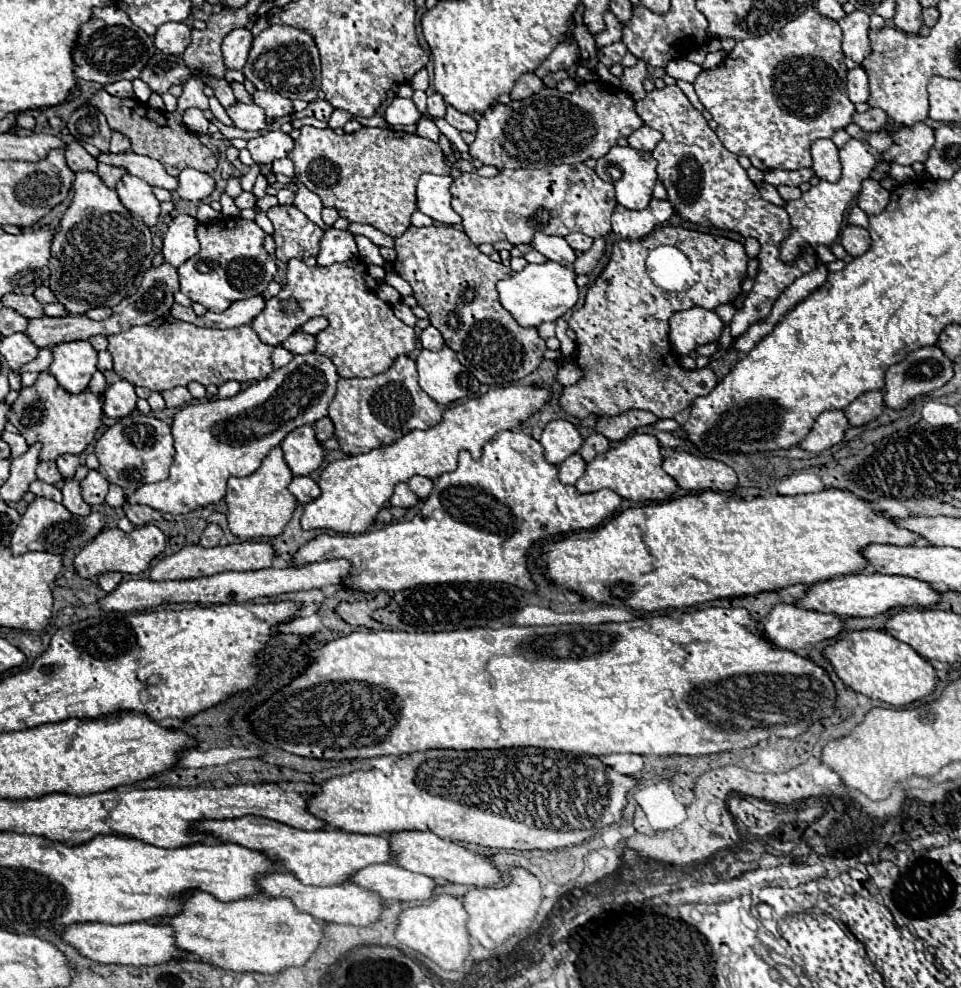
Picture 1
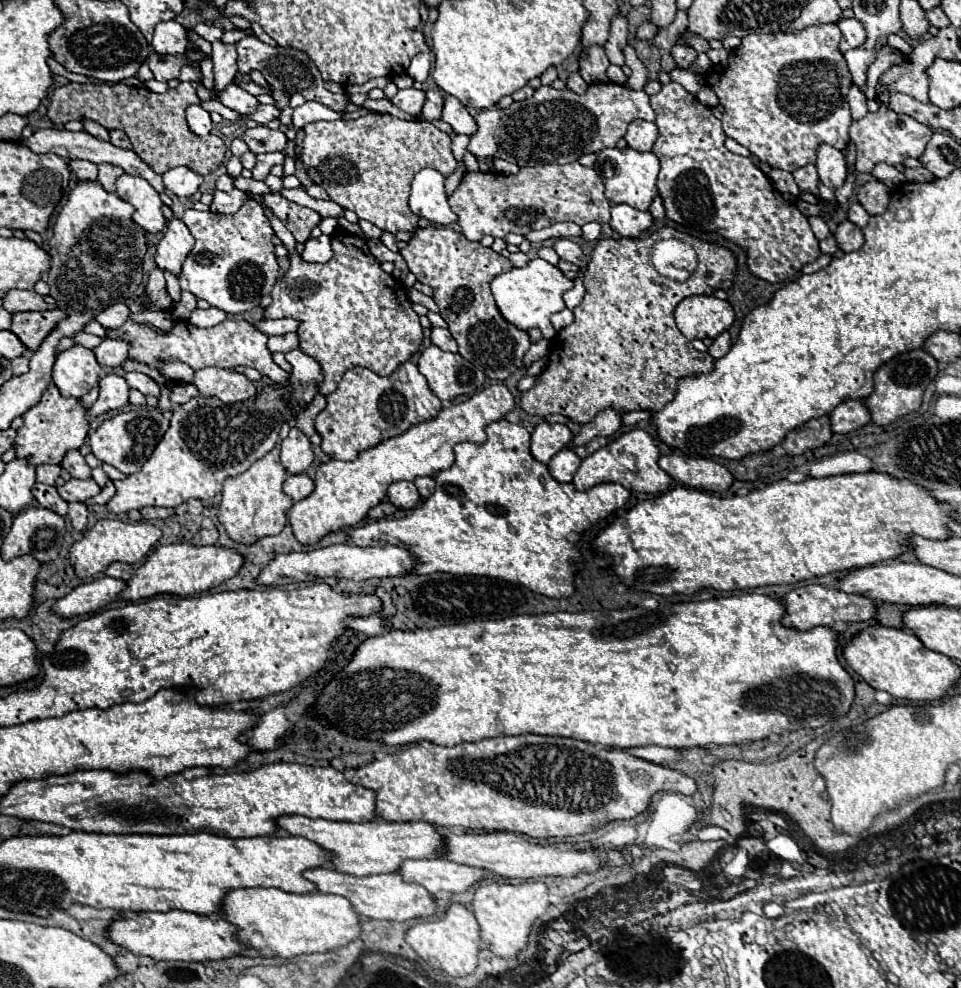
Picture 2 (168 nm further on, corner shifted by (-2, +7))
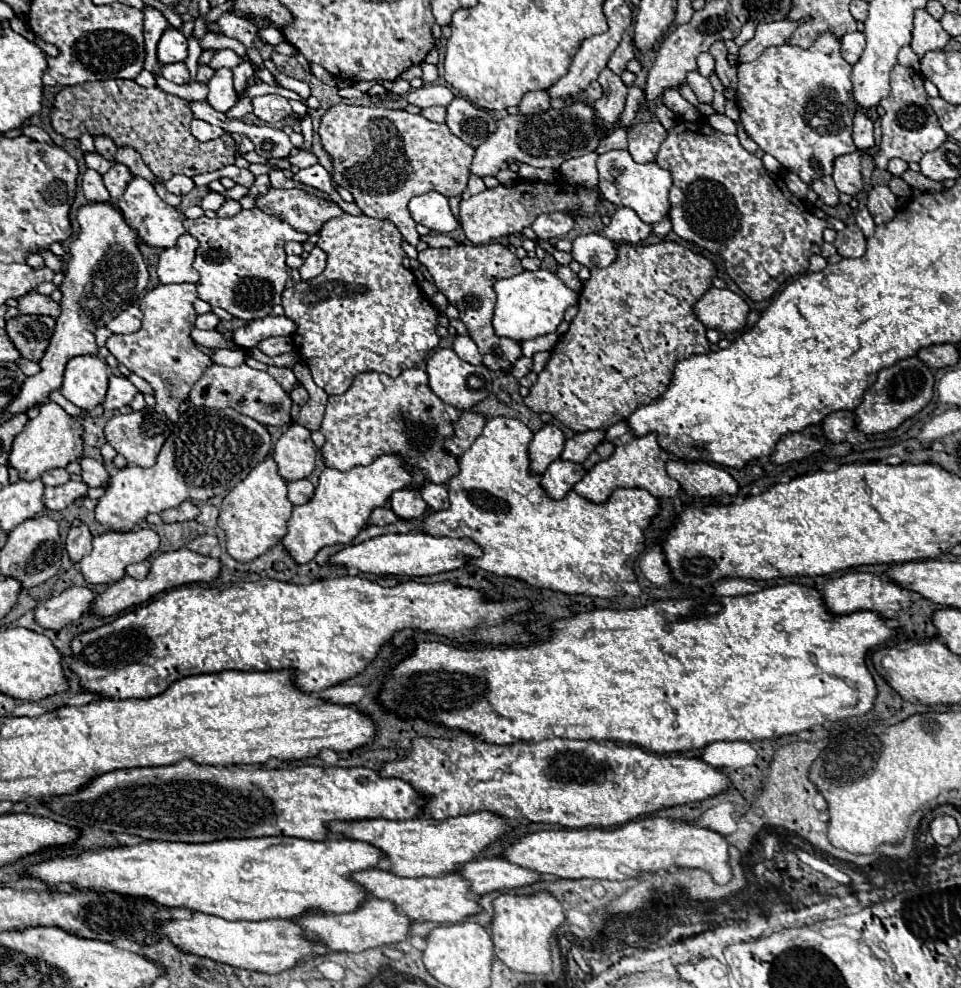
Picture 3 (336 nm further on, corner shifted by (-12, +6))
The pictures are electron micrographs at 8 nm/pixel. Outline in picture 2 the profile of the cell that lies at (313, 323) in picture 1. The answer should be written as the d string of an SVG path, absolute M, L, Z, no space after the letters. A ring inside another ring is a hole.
M263 317L261 321L255 323L255 329L265 333L267 337L271 335L285 335L285 333L291 333L291 331L297 331L297 321L293 319L267 319Z

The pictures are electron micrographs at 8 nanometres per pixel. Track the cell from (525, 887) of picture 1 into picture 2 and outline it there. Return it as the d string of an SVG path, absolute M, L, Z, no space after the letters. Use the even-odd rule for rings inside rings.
M525 881L521 885L509 883L489 883L481 885L475 891L471 911L475 913L481 925L481 941L489 947L491 953L503 959L517 957L527 947L527 937L537 921L549 907L547 885L543 881Z

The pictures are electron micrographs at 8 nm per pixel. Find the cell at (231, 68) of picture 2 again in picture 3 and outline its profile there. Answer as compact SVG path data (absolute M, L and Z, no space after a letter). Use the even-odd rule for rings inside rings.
M219 68L215 70L215 76L209 80L209 104L219 110L227 112L237 104L237 92L233 88L233 70L231 68Z

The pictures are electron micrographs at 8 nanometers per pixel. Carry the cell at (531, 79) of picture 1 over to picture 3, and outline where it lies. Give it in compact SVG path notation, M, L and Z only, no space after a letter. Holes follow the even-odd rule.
M533 90L523 96L519 104L519 114L535 114L535 112L549 110L549 108L551 108L551 98L547 90Z

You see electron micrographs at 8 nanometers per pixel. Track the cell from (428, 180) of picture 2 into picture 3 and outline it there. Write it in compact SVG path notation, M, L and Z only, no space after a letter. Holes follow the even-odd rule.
M427 192L423 196L415 196L409 202L409 212L415 222L425 224L437 232L451 232L459 226L459 220L453 216L449 198L439 192Z

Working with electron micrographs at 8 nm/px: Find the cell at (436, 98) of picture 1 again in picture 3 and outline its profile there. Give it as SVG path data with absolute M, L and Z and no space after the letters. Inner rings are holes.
M445 106L425 108L425 110L421 110L421 116L425 116L427 120L433 120L433 122L445 122Z

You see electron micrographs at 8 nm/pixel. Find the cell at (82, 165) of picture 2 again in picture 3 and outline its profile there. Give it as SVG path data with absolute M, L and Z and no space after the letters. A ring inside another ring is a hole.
M87 170L83 176L83 192L91 202L109 202L109 192L103 186L103 176L97 170Z

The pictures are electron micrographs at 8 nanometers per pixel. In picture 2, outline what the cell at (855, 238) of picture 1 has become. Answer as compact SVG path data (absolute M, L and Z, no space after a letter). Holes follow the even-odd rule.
M843 221L837 231L833 233L835 241L837 241L837 247L843 251L843 253L851 253L851 251L857 251L861 245L863 245L863 233L857 225L853 225L851 221Z

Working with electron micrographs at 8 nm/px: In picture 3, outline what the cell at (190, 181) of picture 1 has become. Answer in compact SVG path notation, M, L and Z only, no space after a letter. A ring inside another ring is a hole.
M179 174L179 176L173 176L171 180L167 180L165 186L167 186L169 192L173 192L177 196L183 196L183 194L189 194L195 188L195 182L189 176Z

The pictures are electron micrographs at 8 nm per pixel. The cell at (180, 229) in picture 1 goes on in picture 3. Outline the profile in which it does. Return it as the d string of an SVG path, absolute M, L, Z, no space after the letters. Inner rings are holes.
M183 234L175 246L165 248L159 256L157 274L161 284L179 284L179 282L197 282L199 272L193 270L195 250L199 248L197 238Z

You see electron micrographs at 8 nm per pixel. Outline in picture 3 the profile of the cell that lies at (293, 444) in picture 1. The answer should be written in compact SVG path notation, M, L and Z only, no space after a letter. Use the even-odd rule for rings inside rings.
M293 424L275 444L273 460L279 466L279 474L287 480L307 478L315 468L315 444L311 432L299 424Z

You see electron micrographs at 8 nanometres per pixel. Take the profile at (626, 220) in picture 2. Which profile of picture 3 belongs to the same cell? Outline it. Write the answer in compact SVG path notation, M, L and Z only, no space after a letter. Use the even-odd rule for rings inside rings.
M617 208L611 224L601 232L609 240L619 240L625 244L639 244L651 234L653 226L645 224L631 208Z

